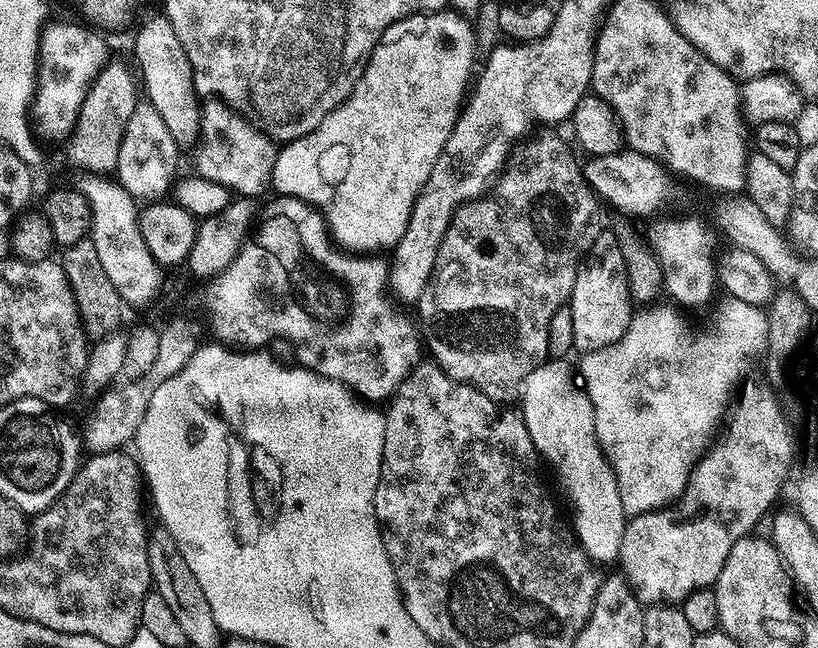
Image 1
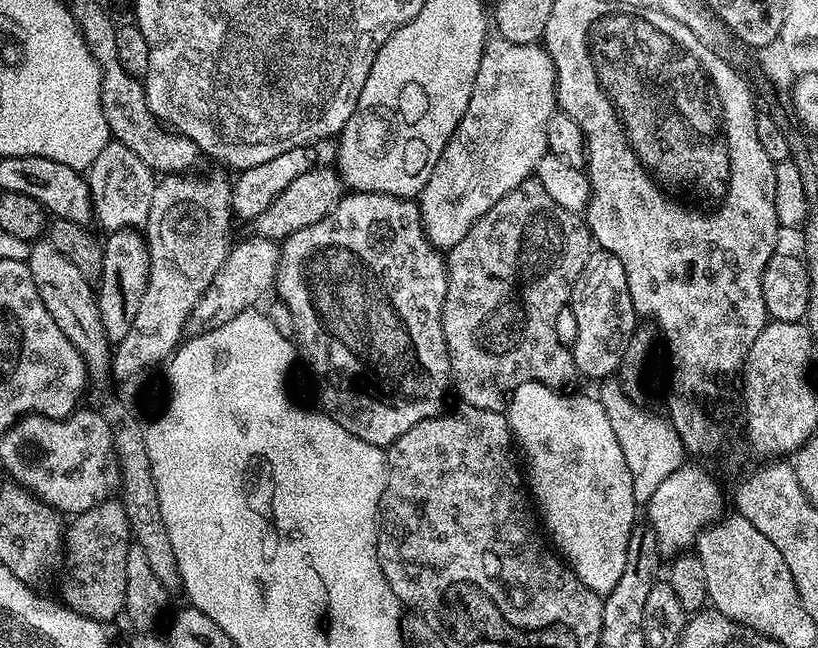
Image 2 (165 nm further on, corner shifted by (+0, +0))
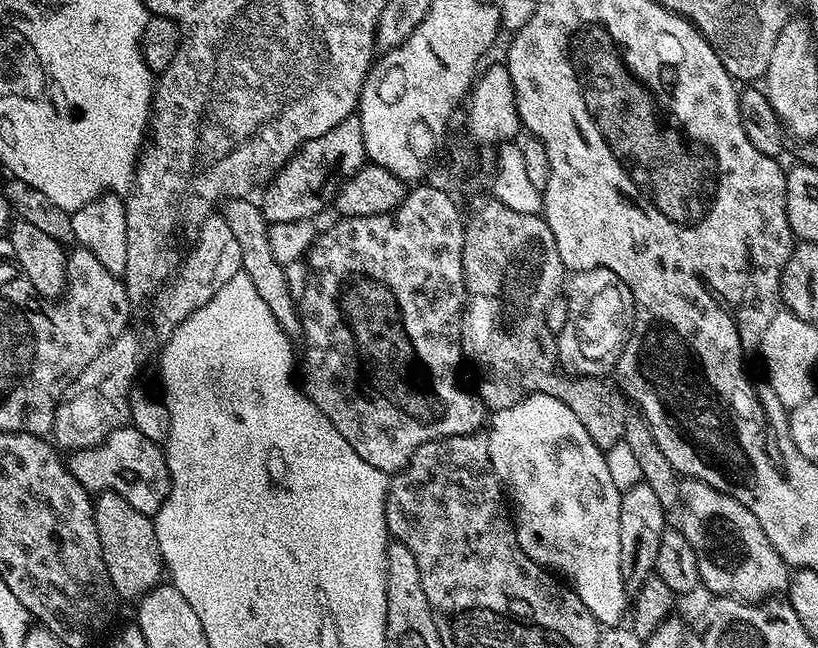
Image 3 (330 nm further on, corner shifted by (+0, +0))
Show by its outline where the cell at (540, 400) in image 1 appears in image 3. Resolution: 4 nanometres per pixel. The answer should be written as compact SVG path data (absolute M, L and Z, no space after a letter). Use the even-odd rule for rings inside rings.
M533 392L532 395L525 396L524 399L519 400L514 406L506 406L502 410L492 412L490 424L491 420L492 429L487 429L486 432L488 445L490 446L490 462L497 478L500 479L511 507L514 509L516 540L519 542L521 550L534 563L563 577L570 585L572 591L578 594L578 598L582 598L586 610L590 610L590 614L594 614L597 624L601 626L619 625L623 621L620 619L623 616L625 619L626 613L630 608L630 592L622 582L622 570L620 569L622 546L618 539L618 514L620 513L622 489L614 486L614 478L610 478L610 466L606 466L606 458L604 457L605 449L598 447L590 438L590 434L586 434L586 426L582 426L582 422L578 422L578 414L574 414L574 410L570 410L570 406L558 402L558 398L554 398L550 394Z

